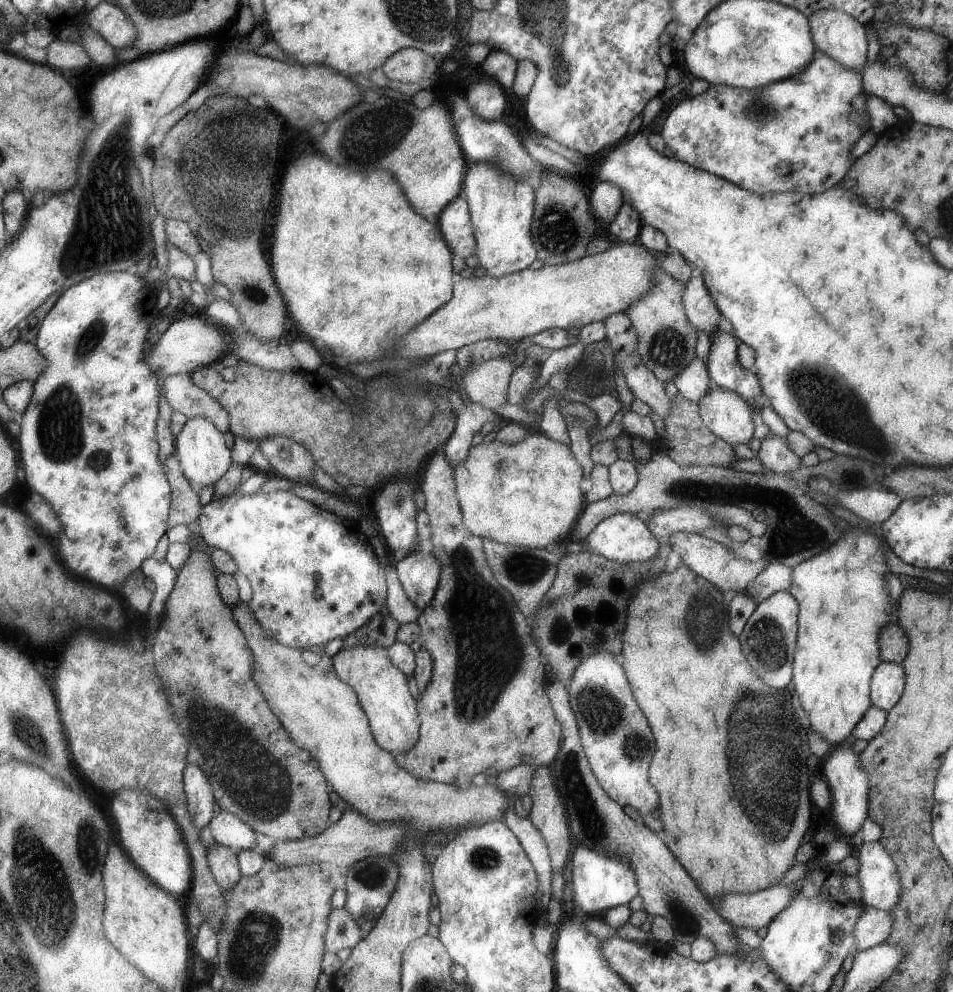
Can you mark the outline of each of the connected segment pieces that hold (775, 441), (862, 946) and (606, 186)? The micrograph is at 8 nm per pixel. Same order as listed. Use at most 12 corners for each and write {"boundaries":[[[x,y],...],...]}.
{"boundaries":[[[770,433],[756,458],[771,473],[796,472],[801,458]],[[864,907],[854,928],[858,951],[892,934],[890,912]],[[610,182],[597,183],[590,196],[594,218],[606,226],[623,204]]]}

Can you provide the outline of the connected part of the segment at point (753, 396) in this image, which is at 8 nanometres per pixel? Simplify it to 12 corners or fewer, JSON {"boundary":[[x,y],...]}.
{"boundary":[[728,327],[710,337],[713,386],[736,392],[762,410],[756,372],[741,367]]}

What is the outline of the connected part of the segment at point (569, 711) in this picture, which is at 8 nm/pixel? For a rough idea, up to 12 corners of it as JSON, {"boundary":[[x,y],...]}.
{"boundary":[[569,690],[546,692],[564,734],[549,770],[572,838],[630,858],[650,916],[676,941],[747,954],[696,881],[602,788]]}

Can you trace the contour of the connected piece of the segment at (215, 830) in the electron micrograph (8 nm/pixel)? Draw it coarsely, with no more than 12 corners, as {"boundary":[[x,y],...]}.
{"boundary":[[214,813],[217,844],[254,850],[258,834],[234,813]]}

